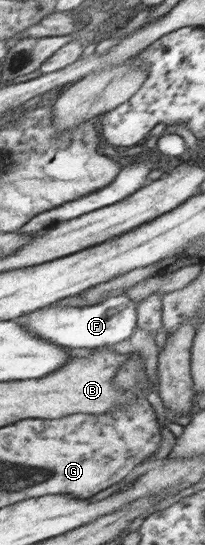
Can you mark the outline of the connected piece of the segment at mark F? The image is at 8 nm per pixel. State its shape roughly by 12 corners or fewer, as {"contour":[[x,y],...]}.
{"contour":[[123,294],[93,306],[51,304],[20,320],[71,350],[135,334],[138,307]]}

